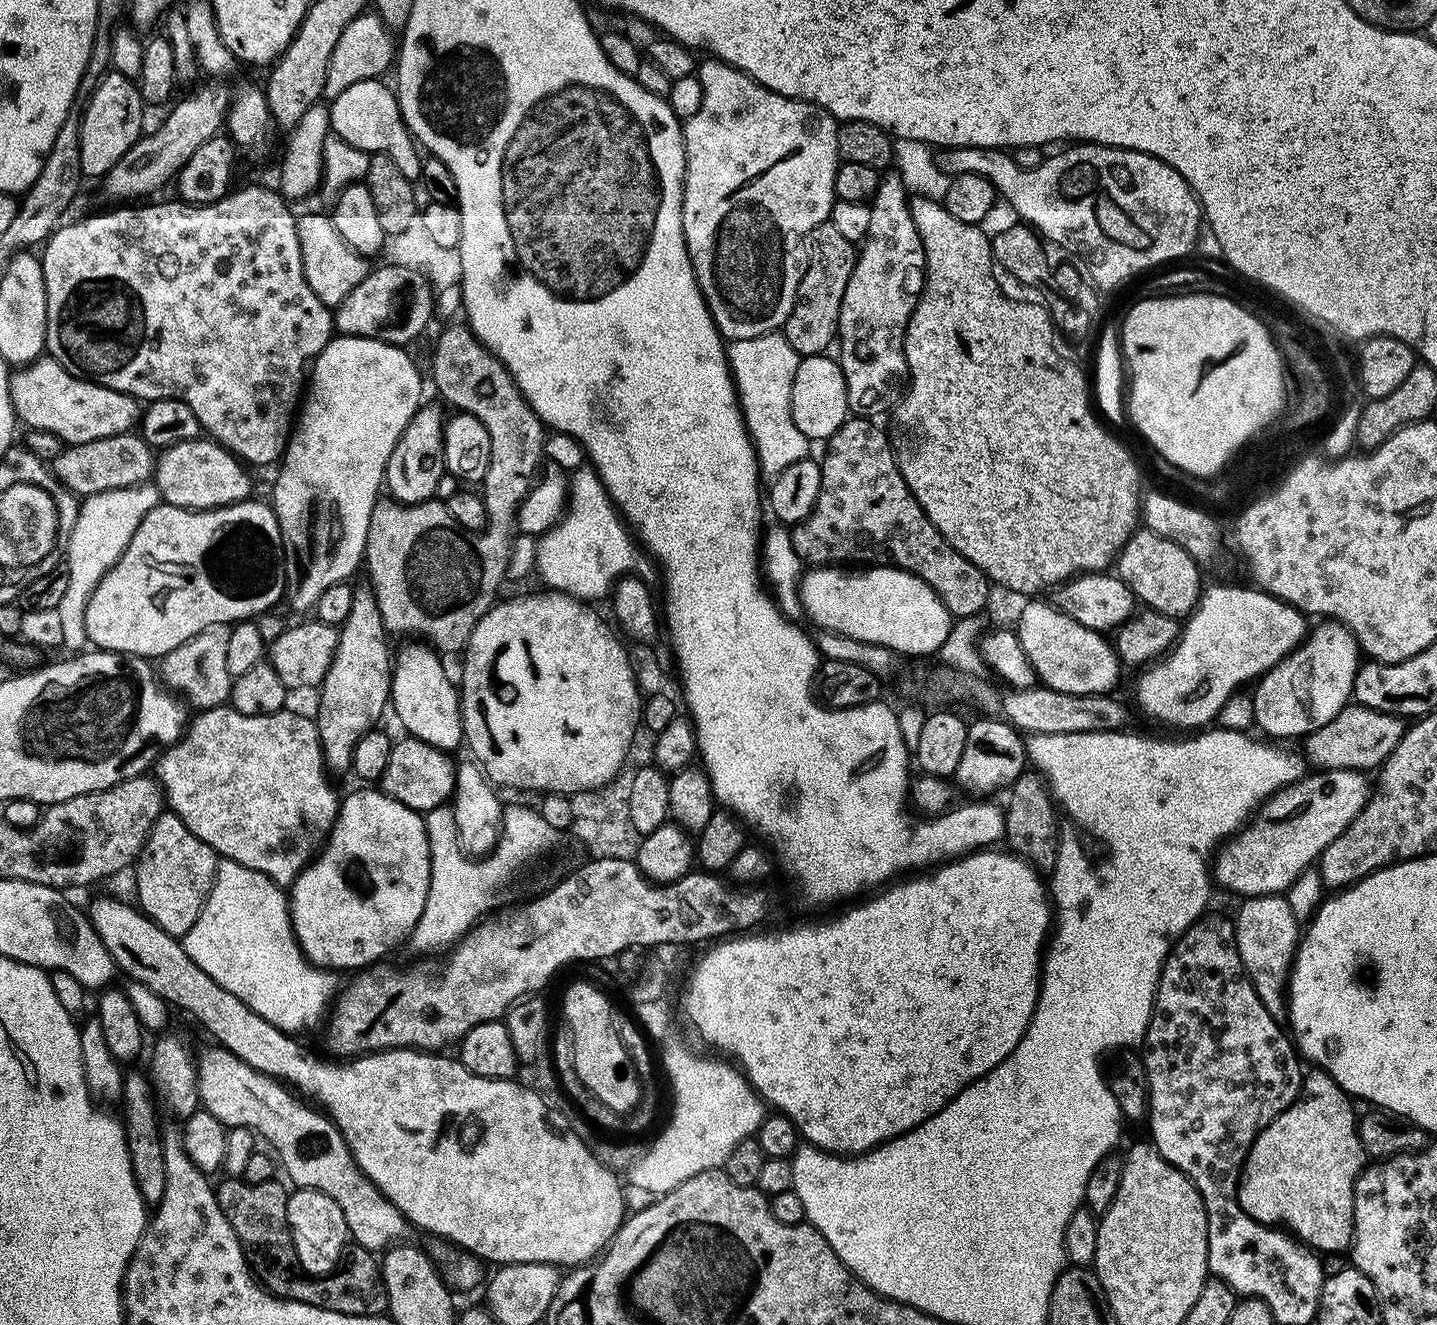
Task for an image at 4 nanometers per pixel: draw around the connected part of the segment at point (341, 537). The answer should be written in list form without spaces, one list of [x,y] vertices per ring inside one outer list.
[[[333,335],[332,341],[318,353],[310,368],[310,379],[306,384],[306,395],[302,400],[302,407],[298,412],[292,434],[288,438],[288,447],[284,449],[282,459],[279,461],[280,473],[272,484],[272,497],[270,503],[274,514],[278,518],[278,526],[284,543],[284,579],[286,581],[286,604],[289,604],[296,612],[311,613],[315,609],[318,598],[330,586],[345,583],[356,572],[356,567],[361,567],[364,559],[364,547],[366,546],[366,534],[370,526],[370,514],[374,510],[378,497],[384,484],[384,471],[392,457],[393,450],[400,440],[401,434],[406,430],[410,418],[421,407],[420,400],[420,372],[416,364],[407,356],[403,347],[389,344],[377,337]]]

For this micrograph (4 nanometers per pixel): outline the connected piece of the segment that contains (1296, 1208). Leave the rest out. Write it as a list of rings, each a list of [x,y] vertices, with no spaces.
[[[1308,1071],[1303,1073],[1300,1093],[1294,1103],[1264,1127],[1250,1146],[1244,1167],[1240,1169],[1236,1201],[1250,1218],[1269,1226],[1287,1226],[1291,1235],[1317,1253],[1340,1252],[1352,1243],[1356,1179],[1366,1167],[1366,1153],[1364,1143],[1358,1138],[1358,1112],[1352,1109],[1353,1097],[1344,1092],[1328,1072]]]

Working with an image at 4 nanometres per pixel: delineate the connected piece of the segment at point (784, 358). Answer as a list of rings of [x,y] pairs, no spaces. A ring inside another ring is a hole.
[[[783,331],[767,332],[758,338],[742,338],[733,340],[727,345],[728,366],[732,369],[732,383],[736,385],[736,398],[740,401],[740,412],[744,415],[744,424],[748,428],[748,436],[756,447],[756,460],[760,463],[760,471],[765,477],[776,476],[786,466],[794,466],[794,462],[809,459],[810,442],[798,426],[794,426],[792,417],[792,387],[794,374],[798,374],[798,366],[802,357],[786,342]]]

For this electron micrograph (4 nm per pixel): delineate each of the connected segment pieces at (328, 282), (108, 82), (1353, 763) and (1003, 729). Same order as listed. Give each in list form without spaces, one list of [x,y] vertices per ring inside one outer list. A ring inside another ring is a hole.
[[[308,212],[298,220],[298,242],[302,246],[302,266],[310,290],[318,294],[327,308],[335,310],[343,299],[369,274],[370,265],[365,257],[354,251],[338,234],[332,224],[331,215],[320,212]]]
[[[112,70],[102,78],[101,84],[89,98],[88,104],[85,105],[85,112],[80,117],[80,170],[85,177],[103,178],[123,158],[123,155],[139,142],[145,131],[144,108],[146,109],[146,101],[140,96],[137,81],[133,77]]]
[[[1349,703],[1332,721],[1320,729],[1303,737],[1303,755],[1309,765],[1320,770],[1379,769],[1384,761],[1392,755],[1398,742],[1404,736],[1406,724],[1388,712],[1379,712],[1376,708],[1367,708],[1364,704]],[[1308,755],[1308,756],[1307,756]],[[1312,763],[1312,764],[1311,764]]]
[[[972,720],[966,730],[966,747],[962,750],[962,758],[958,761],[958,770],[954,777],[955,783],[968,792],[996,792],[999,788],[1011,789],[1012,783],[1026,771],[1026,742],[1007,720]]]

